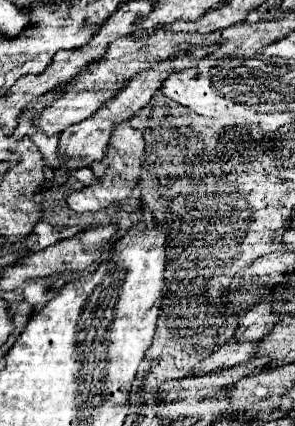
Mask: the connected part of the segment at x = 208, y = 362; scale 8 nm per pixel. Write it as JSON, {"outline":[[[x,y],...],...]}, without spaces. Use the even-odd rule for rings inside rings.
{"outline":[[[229,340],[225,346],[221,346],[213,356],[205,358],[197,370],[195,376],[201,376],[205,372],[221,372],[225,368],[237,366],[253,358],[257,352],[257,342],[239,342],[239,340]]]}

